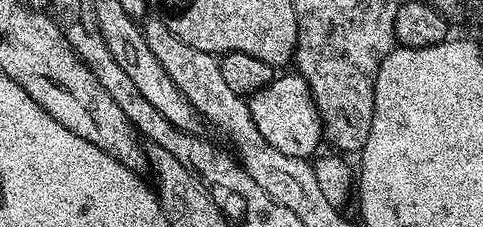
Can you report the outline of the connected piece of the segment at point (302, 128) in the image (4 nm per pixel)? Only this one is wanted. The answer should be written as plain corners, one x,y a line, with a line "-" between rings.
291,72
283,78
282,75
275,77
265,90
253,95
248,103
256,127
260,128
265,140
278,148
284,156
309,159
310,153
318,145
323,145
322,117
318,114
318,105
314,102
310,86
303,80
301,74

